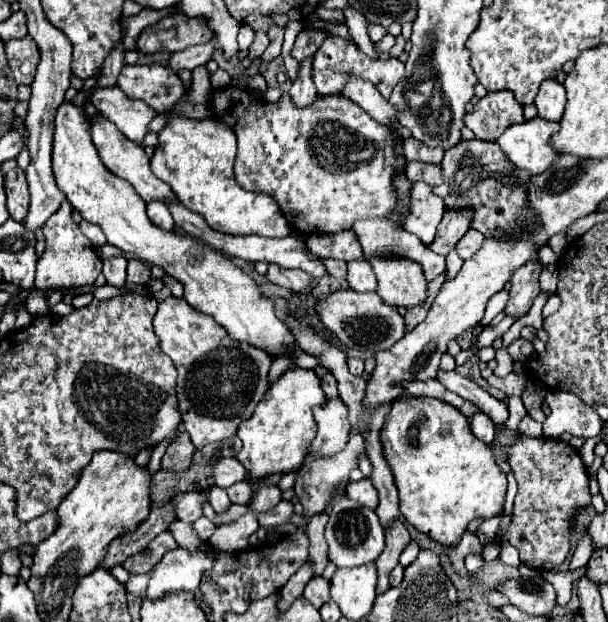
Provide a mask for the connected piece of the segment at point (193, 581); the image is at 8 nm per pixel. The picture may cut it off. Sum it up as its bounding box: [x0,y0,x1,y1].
[126,548,212,598]

